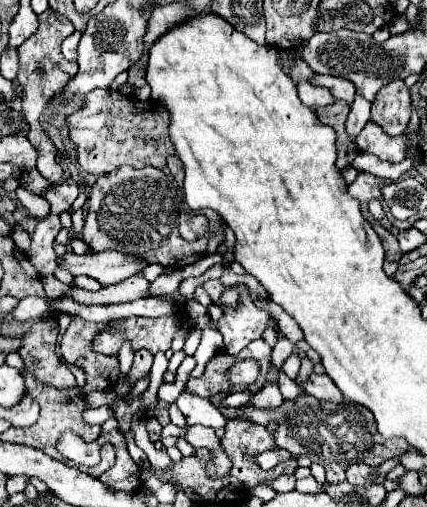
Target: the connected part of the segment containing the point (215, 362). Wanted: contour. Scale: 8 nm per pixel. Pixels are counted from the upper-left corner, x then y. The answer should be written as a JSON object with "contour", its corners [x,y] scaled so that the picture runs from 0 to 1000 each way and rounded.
{"contour":[[[506,698],[492,706],[492,714],[482,718],[482,730],[473,738],[473,746],[445,746],[436,769],[445,777],[464,777],[468,785],[496,785],[511,773],[543,773],[543,769],[562,769],[562,761],[543,761],[539,753],[529,753],[525,746],[525,726],[543,722],[553,714],[548,702],[539,698]]]}

